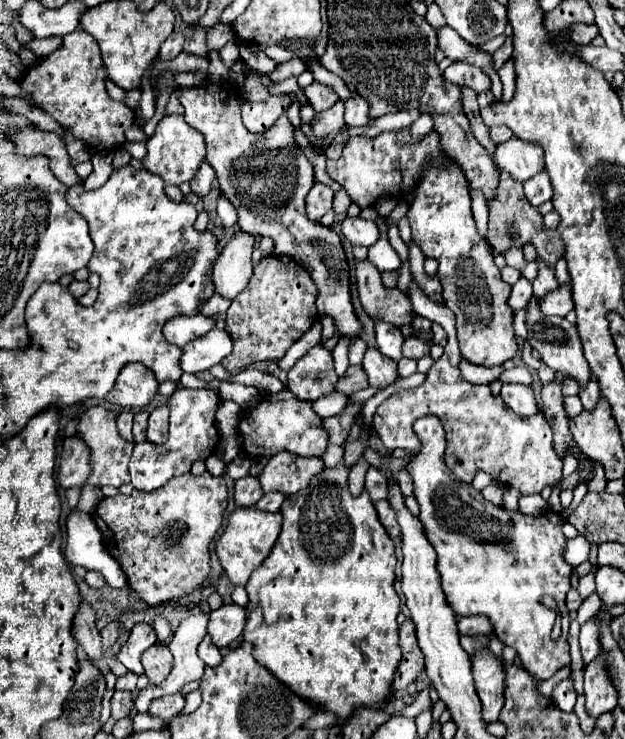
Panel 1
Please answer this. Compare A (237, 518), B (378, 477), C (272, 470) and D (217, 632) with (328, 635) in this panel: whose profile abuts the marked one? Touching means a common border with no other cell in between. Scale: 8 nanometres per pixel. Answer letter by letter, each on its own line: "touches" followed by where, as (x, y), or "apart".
A: touches (271, 549)
B: touches (368, 495)
C: touches (309, 483)
D: touches (245, 621)

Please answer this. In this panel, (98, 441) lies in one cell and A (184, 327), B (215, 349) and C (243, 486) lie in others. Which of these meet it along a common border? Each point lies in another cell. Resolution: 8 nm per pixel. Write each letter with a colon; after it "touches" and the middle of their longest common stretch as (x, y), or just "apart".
A: apart
B: apart
C: apart

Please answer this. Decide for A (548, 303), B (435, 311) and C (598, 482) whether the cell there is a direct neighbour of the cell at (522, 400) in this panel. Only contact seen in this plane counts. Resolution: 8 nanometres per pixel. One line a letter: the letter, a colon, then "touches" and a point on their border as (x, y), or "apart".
A: apart
B: touches (514, 410)
C: apart

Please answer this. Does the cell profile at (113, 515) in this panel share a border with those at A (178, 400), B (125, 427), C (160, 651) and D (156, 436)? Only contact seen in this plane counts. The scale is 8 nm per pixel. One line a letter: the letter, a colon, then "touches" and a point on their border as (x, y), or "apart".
A: touches (161, 486)
B: apart
C: apart
D: apart

